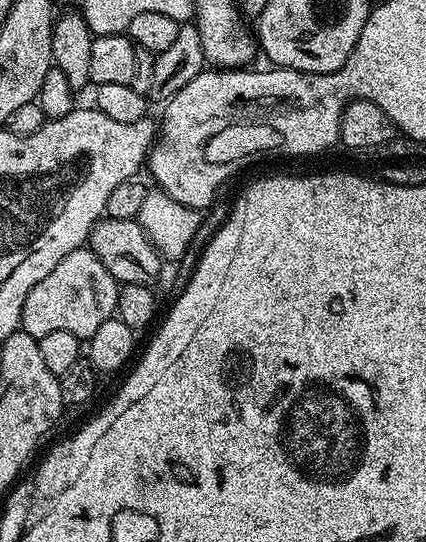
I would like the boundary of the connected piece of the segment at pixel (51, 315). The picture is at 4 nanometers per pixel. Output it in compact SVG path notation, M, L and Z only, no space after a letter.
M89 248L74 250L41 280L41 284L33 284L25 296L19 325L29 336L38 339L49 336L49 332L73 332L73 336L81 340L89 339L116 313L119 288L120 283L93 251Z

